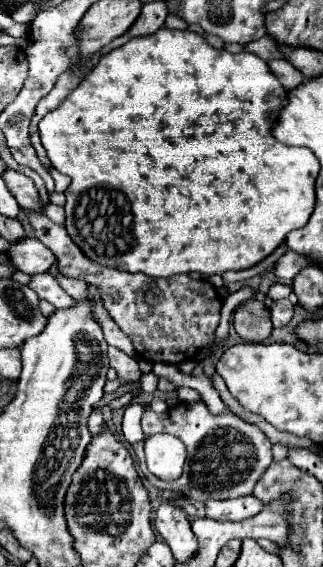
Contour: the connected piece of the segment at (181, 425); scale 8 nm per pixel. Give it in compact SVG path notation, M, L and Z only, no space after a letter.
M202 400L192 402L192 404L180 402L168 408L168 412L164 414L152 412L146 404L142 406L144 406L144 416L142 416L144 436L174 434L186 444L186 450L188 450L184 474L174 482L164 482L148 472L146 462L144 462L144 442L134 444L140 470L160 490L182 492L190 500L200 500L200 502L248 496L252 494L252 486L256 486L256 482L260 480L260 476L272 462L272 446L266 434L258 426L240 420L232 412L214 416Z

